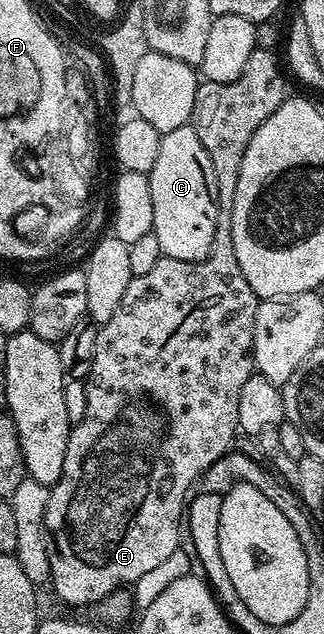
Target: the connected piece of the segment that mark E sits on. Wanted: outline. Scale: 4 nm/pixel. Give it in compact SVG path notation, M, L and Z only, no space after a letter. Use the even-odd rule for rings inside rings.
M258 47L250 55L250 59L246 59L246 67L242 71L242 75L238 75L238 79L234 79L230 83L214 83L213 81L201 80L196 86L196 94L194 95L194 111L192 112L191 126L194 135L198 135L202 147L206 147L206 155L210 155L210 167L214 167L214 183L216 184L216 203L219 205L218 223L214 231L214 243L210 255L204 261L179 261L178 259L170 259L162 256L158 259L158 263L154 263L154 267L146 275L138 275L130 279L130 287L126 287L126 291L122 294L122 300L118 302L118 311L114 311L113 317L104 325L99 326L96 330L96 342L94 343L94 359L92 366L86 378L86 415L78 424L71 426L68 434L68 442L66 443L66 459L62 463L62 475L56 480L55 485L51 486L48 491L48 502L46 503L46 515L44 516L44 531L50 538L51 548L54 555L50 559L50 571L52 579L50 589L56 592L56 597L60 601L65 601L68 605L89 605L95 606L104 597L110 596L112 593L123 590L125 587L132 587L142 575L153 570L154 567L160 566L174 551L181 548L180 529L182 533L182 522L186 517L186 498L189 496L188 488L192 484L194 486L201 480L203 474L216 460L227 454L233 448L234 442L238 437L240 424L238 423L238 391L242 391L242 383L246 383L246 379L250 379L250 375L254 371L254 362L252 359L252 344L254 343L254 319L256 318L256 307L258 298L256 292L250 287L250 283L246 283L246 275L242 275L242 267L238 267L238 255L234 255L234 243L232 242L232 208L234 207L234 191L238 191L238 171L242 171L242 155L246 155L246 147L250 147L250 139L254 139L254 131L258 131L258 127L262 127L262 123L266 123L266 119L270 119L270 115L274 115L274 111L278 111L278 107L282 107L282 103L289 96L290 90L284 82L286 78L285 70L282 68L282 61L279 56L276 57L270 50L264 47Z

